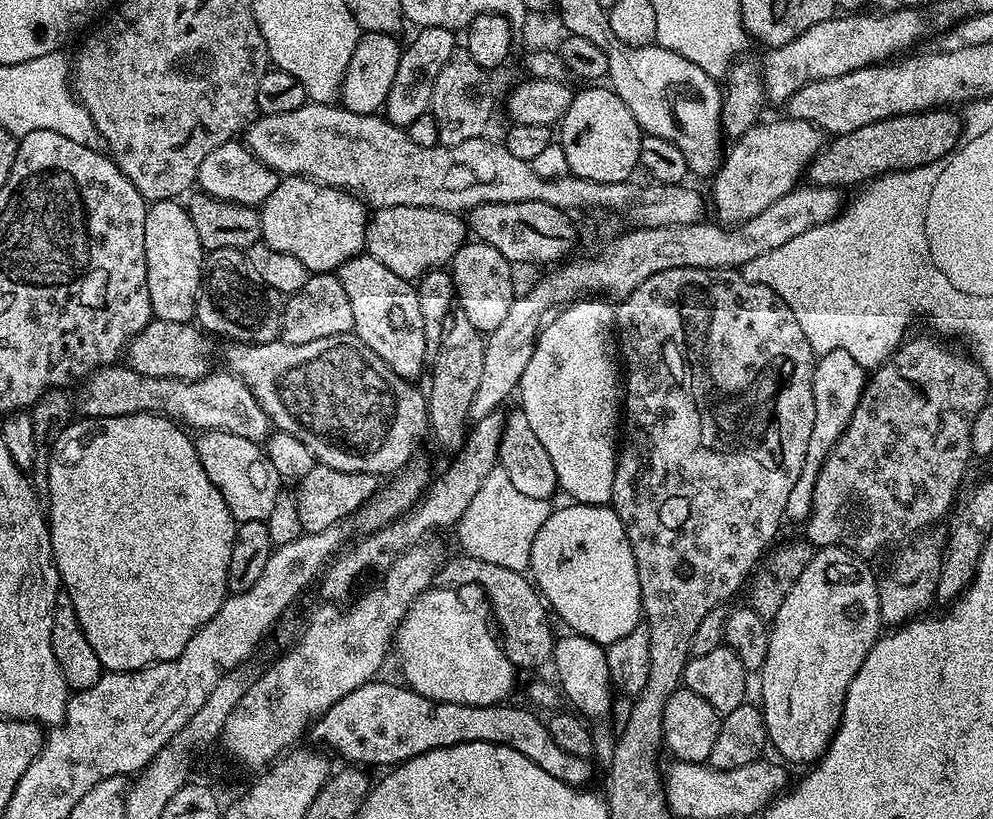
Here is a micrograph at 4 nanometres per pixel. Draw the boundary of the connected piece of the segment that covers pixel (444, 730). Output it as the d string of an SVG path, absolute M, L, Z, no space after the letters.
M377 678L358 686L358 690L350 690L346 698L334 702L334 706L311 725L310 735L318 743L325 744L320 745L325 749L333 748L344 762L352 766L405 764L418 754L466 742L505 744L518 750L518 754L539 771L541 768L545 777L566 782L572 788L587 785L594 769L593 761L566 754L566 750L550 738L547 723L539 720L535 711L524 708L515 708L512 702L490 706L441 704L420 696L403 683L387 684L383 678Z

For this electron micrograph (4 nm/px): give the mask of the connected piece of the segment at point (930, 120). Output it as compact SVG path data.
M929 110L926 112L911 112L905 116L891 116L878 122L870 122L870 126L861 126L859 130L850 130L850 134L832 136L813 158L806 176L813 185L819 188L839 188L847 190L851 184L855 186L871 182L877 176L885 176L901 168L917 168L930 162L938 162L947 152L952 152L962 140L962 120L952 110Z

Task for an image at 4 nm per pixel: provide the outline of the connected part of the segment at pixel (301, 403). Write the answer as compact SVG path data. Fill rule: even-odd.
M352 332L338 334L334 338L318 338L318 342L302 342L301 344L287 344L284 340L277 338L268 344L228 342L225 345L224 360L228 363L225 364L227 371L232 372L235 376L241 376L246 382L246 386L250 386L254 398L258 398L258 402L264 413L267 414L269 421L279 431L294 434L294 438L298 438L298 442L305 444L319 463L334 466L334 470L370 472L380 478L395 474L401 468L405 468L409 460L413 459L415 452L412 451L416 448L416 440L422 439L424 432L426 434L429 431L428 401L425 393L423 391L420 393L415 388L417 385L413 381L394 374L394 370L390 370L390 366L386 366L386 362L382 362L382 358L378 358L378 354L374 354L374 350L370 350L370 346L366 346L366 342L362 342Z

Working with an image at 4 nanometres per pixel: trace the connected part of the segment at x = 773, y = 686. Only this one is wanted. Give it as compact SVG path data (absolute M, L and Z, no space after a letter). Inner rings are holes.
M822 548L813 551L806 570L794 582L782 610L770 621L766 662L758 670L760 692L764 695L762 711L768 744L776 747L781 761L811 765L820 759L840 728L844 713L844 696L848 693L854 674L866 662L866 654L882 635L880 619L880 589L877 573L868 569L869 561L847 548Z

